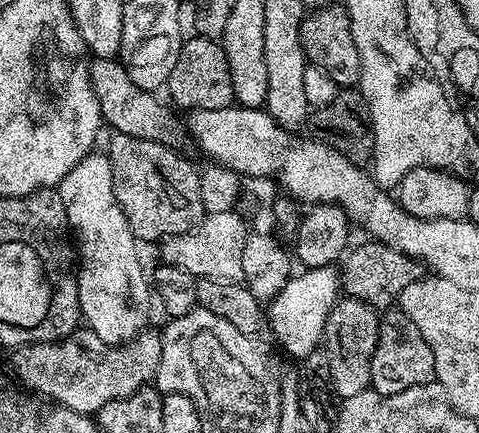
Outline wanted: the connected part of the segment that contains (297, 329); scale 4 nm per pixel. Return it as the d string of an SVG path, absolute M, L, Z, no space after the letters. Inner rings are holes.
M335 266L309 267L293 274L287 285L270 300L266 307L266 323L269 328L272 326L272 335L286 354L303 361L321 346L326 317L340 290L340 276Z

